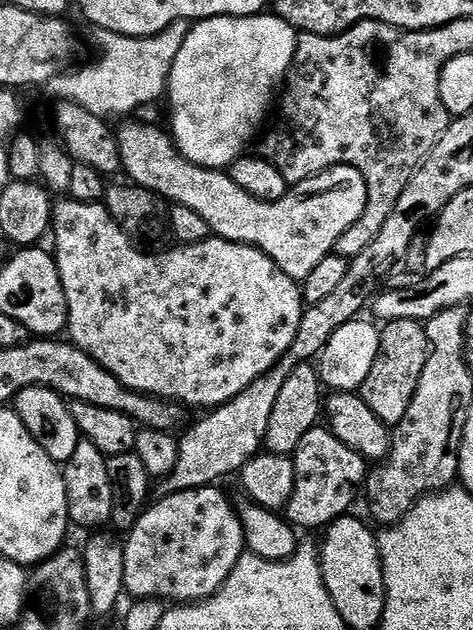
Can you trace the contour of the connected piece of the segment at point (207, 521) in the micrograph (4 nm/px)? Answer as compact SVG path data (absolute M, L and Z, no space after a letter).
M210 486L207 488L196 488L195 490L183 490L182 492L171 492L162 495L161 501L150 503L146 507L145 513L139 518L139 522L135 522L133 528L128 529L127 535L124 537L123 543L125 553L123 554L125 575L125 587L124 591L137 600L160 600L162 602L172 602L177 606L184 606L187 604L196 604L202 600L209 600L214 594L216 594L223 585L227 582L227 578L235 570L235 566L239 562L239 558L246 555L247 549L245 546L245 531L243 530L243 522L240 517L237 516L237 510L234 501L228 500L223 493L220 492L220 487Z

